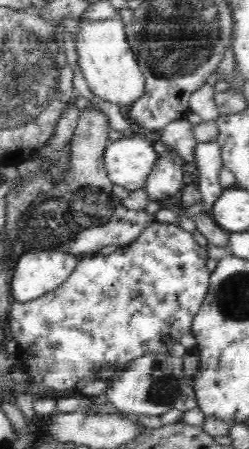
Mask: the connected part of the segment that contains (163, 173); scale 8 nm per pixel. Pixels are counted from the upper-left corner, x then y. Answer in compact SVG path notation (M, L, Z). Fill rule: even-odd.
M170 151L165 155L159 155L159 161L153 167L145 185L145 191L151 201L161 204L169 201L173 195L177 195L184 187L181 170L181 161Z

